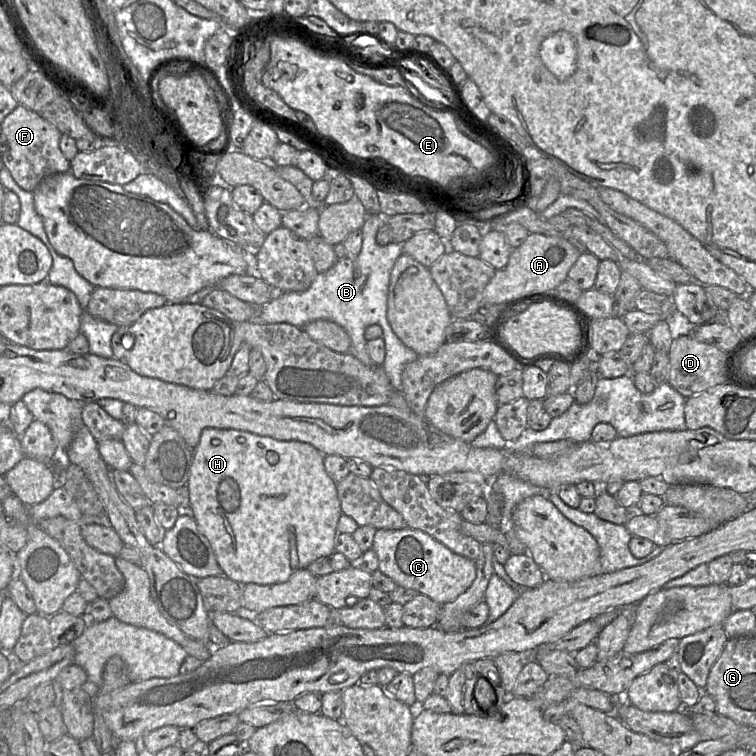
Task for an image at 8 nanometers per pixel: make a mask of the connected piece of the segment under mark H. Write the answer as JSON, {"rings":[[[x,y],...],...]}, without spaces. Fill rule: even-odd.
{"rings":[[[205,428],[201,433],[199,444],[194,449],[187,486],[193,517],[200,531],[209,540],[224,575],[242,585],[248,583],[260,585],[284,583],[296,570],[306,569],[314,560],[335,552],[337,525],[342,514],[337,482],[325,470],[324,455],[311,444],[301,441],[280,441],[272,437],[236,429]]]}

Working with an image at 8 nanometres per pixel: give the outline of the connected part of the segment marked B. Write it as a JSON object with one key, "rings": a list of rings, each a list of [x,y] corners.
{"rings":[[[382,212],[378,214],[370,214],[366,216],[362,230],[362,248],[359,255],[355,259],[344,257],[338,261],[326,272],[318,273],[311,286],[302,292],[277,292],[274,297],[265,305],[257,307],[255,319],[252,321],[261,324],[273,323],[288,323],[298,328],[303,328],[307,323],[314,320],[329,320],[341,326],[350,338],[350,351],[353,356],[360,360],[363,364],[369,366],[374,365],[368,355],[366,349],[367,340],[365,339],[365,330],[368,326],[377,324],[382,328],[382,338],[385,343],[385,359],[381,365],[387,374],[394,392],[389,404],[402,410],[409,410],[409,405],[401,392],[401,376],[405,366],[417,359],[418,355],[412,349],[406,347],[402,341],[393,332],[387,320],[387,300],[388,289],[390,283],[391,270],[403,253],[403,243],[389,243],[381,246],[376,242],[376,235],[378,230],[386,223],[388,223],[387,216]]]}

